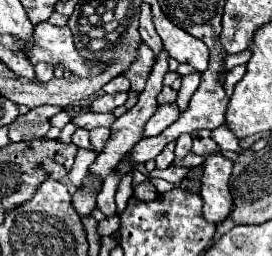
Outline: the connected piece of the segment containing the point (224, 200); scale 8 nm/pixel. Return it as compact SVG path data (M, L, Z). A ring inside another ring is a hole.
M209 129L195 131L191 133L191 137L193 137L191 151L205 159L201 165L203 215L211 223L225 221L233 207L231 193L229 193L229 177L231 177L233 161L221 153Z

